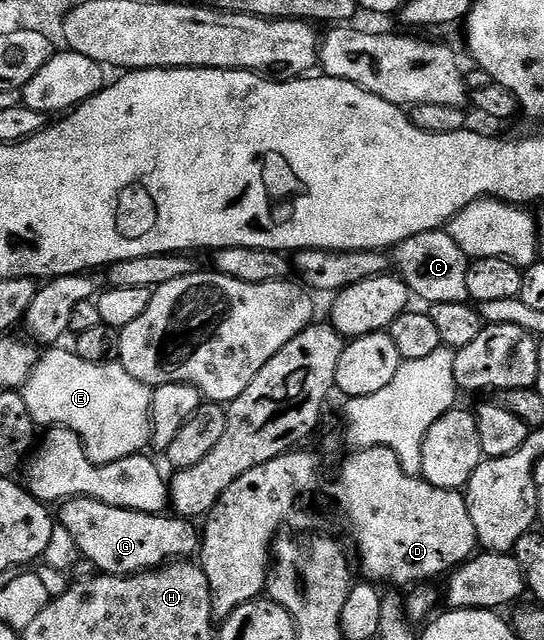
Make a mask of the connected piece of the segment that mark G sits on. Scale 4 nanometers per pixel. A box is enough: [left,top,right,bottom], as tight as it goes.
[60,498,199,574]

